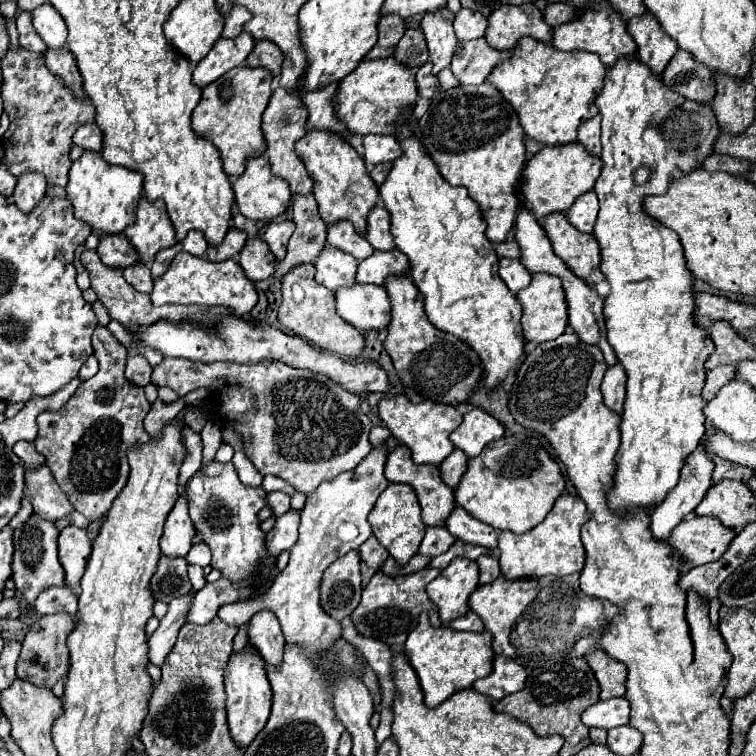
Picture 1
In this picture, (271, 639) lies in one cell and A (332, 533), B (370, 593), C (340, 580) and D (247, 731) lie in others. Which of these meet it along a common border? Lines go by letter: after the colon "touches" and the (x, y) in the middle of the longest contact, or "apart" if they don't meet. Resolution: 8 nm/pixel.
A: touches (275, 616)
B: apart
C: apart
D: touches (258, 653)

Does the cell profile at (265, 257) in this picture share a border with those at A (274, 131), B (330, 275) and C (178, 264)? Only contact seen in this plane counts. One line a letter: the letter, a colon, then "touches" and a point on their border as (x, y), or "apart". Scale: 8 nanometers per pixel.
A: apart
B: apart
C: touches (244, 272)

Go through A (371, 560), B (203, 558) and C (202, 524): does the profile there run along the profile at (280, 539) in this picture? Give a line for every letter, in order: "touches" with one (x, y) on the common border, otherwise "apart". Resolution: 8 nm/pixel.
A: apart
B: apart
C: touches (267, 547)

